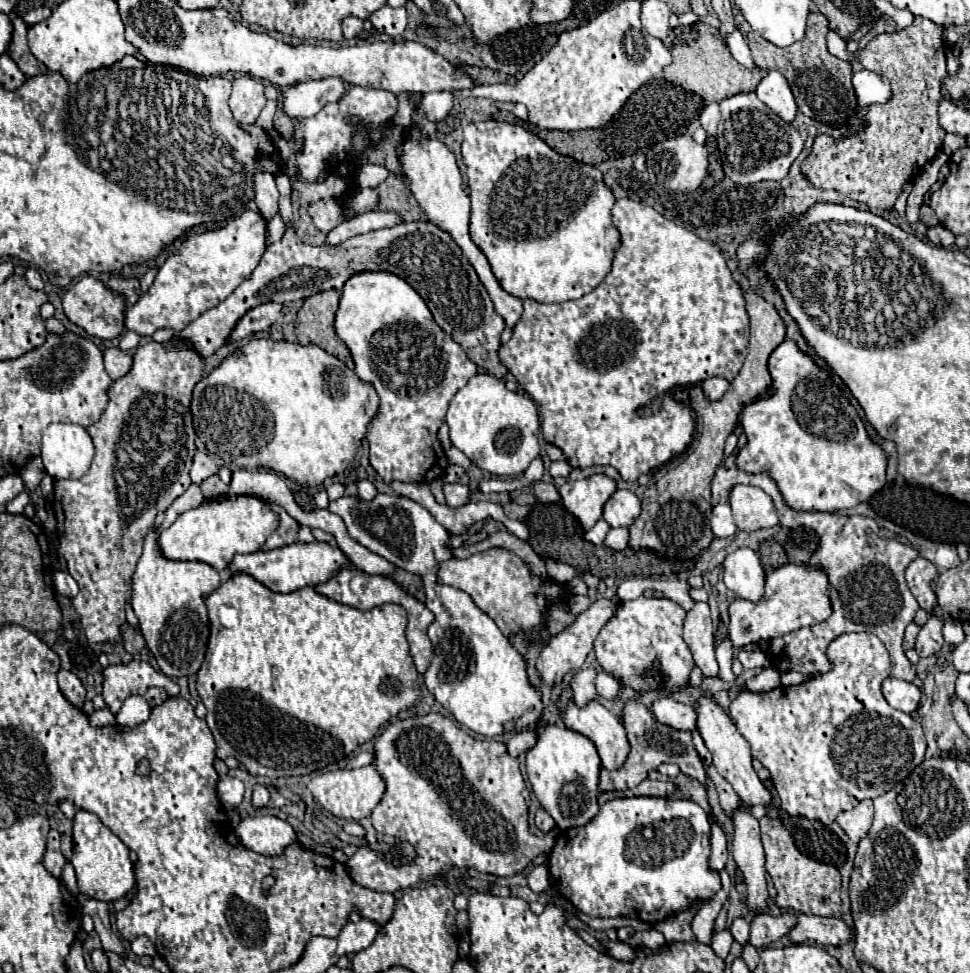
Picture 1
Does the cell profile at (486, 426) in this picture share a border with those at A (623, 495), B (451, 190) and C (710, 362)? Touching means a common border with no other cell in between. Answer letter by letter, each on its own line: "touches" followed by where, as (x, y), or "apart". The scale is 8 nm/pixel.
A: apart
B: apart
C: touches (537, 413)

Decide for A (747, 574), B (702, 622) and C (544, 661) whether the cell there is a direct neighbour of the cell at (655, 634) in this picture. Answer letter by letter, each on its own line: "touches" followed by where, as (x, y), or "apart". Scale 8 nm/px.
A: apart
B: touches (686, 642)
C: touches (603, 626)

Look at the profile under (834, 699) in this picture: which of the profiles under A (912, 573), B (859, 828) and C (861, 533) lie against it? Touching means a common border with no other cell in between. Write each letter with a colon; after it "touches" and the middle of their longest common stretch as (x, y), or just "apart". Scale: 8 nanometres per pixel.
A: apart
B: touches (852, 807)
C: touches (853, 632)

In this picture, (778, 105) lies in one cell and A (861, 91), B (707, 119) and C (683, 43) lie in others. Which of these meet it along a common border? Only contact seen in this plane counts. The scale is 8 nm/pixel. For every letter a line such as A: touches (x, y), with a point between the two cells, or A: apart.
A: apart
B: apart
C: touches (759, 81)

